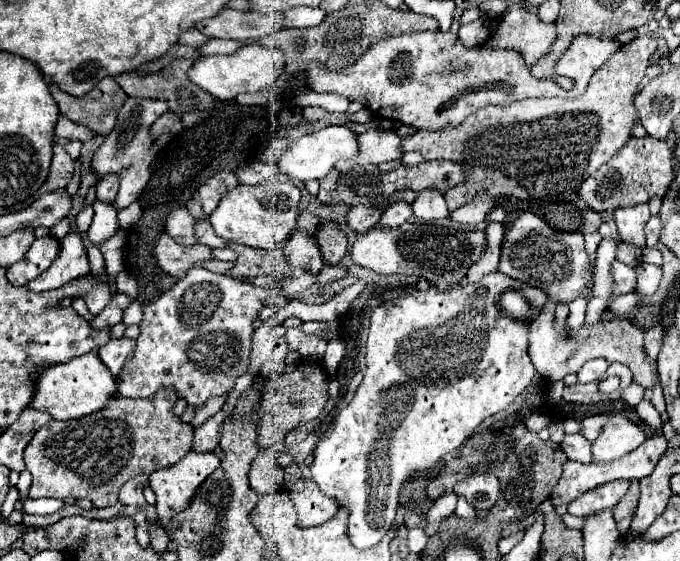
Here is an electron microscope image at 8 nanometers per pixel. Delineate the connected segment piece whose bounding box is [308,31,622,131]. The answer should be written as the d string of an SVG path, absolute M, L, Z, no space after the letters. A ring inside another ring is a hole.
M420 31L420 33L412 33L412 35L400 35L400 37L386 39L386 43L376 43L376 47L370 47L370 51L366 51L362 55L362 59L356 61L356 65L348 67L348 71L328 71L324 67L318 67L318 63L312 63L308 67L308 81L316 93L336 93L336 95L342 95L350 101L358 101L362 107L370 109L374 115L378 115L382 119L400 121L400 123L412 125L416 129L436 131L442 127L458 127L470 113L474 113L476 109L486 107L486 105L508 105L514 101L522 101L526 97L578 97L586 91L592 73L604 61L608 61L620 47L622 45L616 39L598 39L592 35L580 35L580 39L574 39L572 45L562 55L564 57L564 75L576 83L576 87L572 91L560 89L552 79L532 77L520 51L510 51L510 49L500 49L500 47L490 47L490 45L466 49L460 43L460 39L450 31L448 33ZM464 87L480 87L480 89L476 89L476 91L468 89L464 93L464 99L460 99L460 103L456 103L456 99L464 91Z

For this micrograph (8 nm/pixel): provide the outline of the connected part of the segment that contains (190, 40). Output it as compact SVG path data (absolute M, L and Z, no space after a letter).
M192 29L192 31L188 31L188 33L184 33L184 35L180 37L180 43L188 45L188 47L202 47L208 39L210 39L210 37L202 35L198 29Z

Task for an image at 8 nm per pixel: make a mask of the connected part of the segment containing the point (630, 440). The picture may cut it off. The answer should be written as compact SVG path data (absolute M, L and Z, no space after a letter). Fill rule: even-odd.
M610 415L604 431L592 443L594 461L614 461L634 449L638 449L646 439L646 433L632 423L628 417Z

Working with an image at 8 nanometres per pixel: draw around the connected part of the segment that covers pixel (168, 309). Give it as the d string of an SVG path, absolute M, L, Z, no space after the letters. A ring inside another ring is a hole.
M192 267L184 279L180 279L162 297L144 305L144 319L140 323L140 337L136 349L126 361L122 373L116 377L118 393L128 399L152 399L160 389L172 389L178 399L184 399L188 407L200 409L210 397L224 395L234 389L240 375L248 371L254 321L266 299L266 289L252 283L212 273L204 267Z

